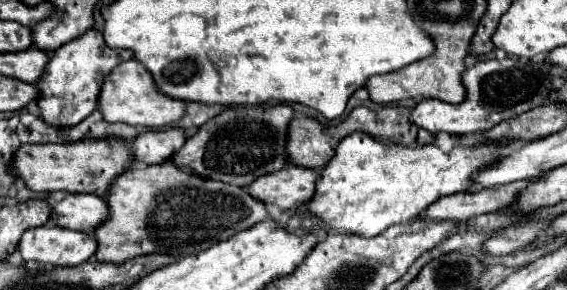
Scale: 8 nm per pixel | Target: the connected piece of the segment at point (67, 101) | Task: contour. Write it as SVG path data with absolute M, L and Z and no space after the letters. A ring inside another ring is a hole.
M87 30L83 36L63 44L59 50L55 50L37 80L37 106L39 106L39 118L43 118L47 124L55 128L67 128L79 124L83 118L87 118L97 108L99 98L99 86L103 82L103 76L109 74L121 60L131 60L133 52L129 50L113 50L107 48L103 42L103 34L95 30Z

